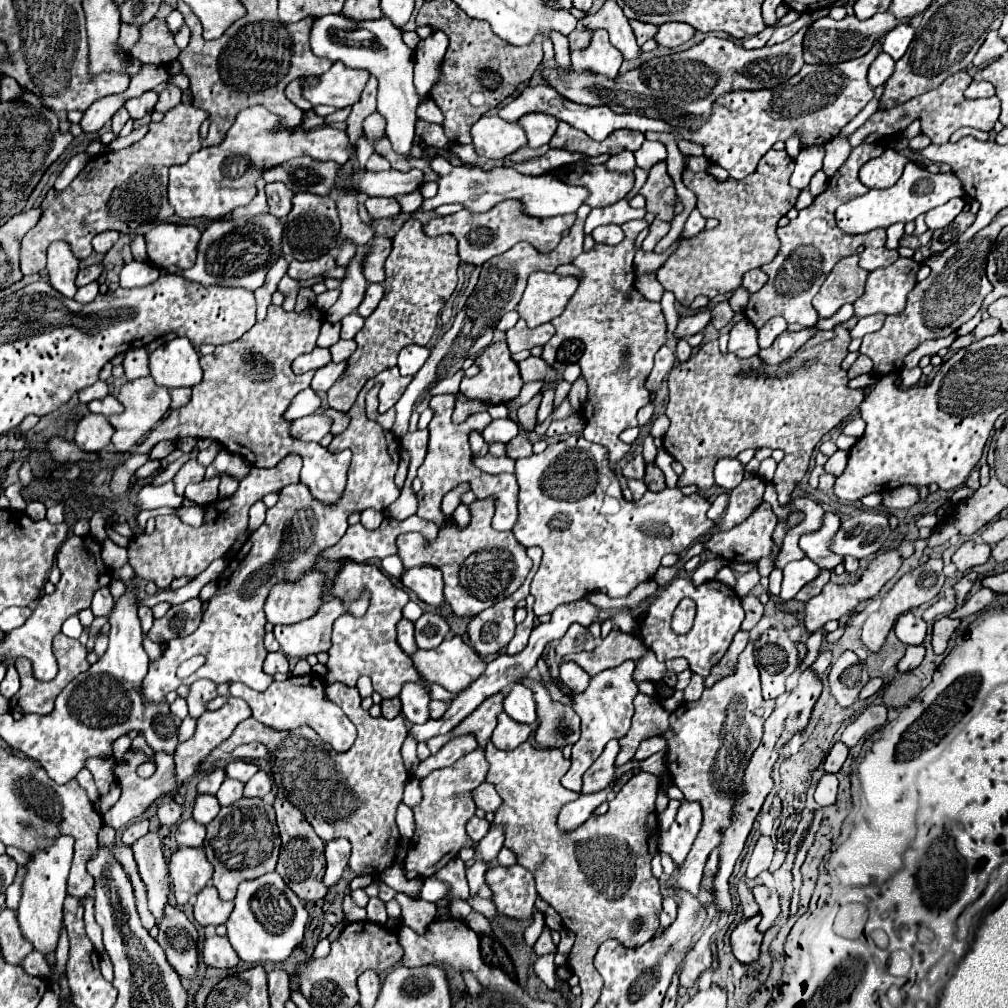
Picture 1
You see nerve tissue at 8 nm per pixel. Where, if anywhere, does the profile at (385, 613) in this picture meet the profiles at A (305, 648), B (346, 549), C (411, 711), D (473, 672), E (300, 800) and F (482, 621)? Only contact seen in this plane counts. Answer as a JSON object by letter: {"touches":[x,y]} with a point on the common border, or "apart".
{"A":{"touches":[349,612]},"B":{"touches":[353,559]},"C":{"touches":[408,682]},"D":{"touches":[416,668]},"E":{"touches":[343,683]},"F":"apart"}

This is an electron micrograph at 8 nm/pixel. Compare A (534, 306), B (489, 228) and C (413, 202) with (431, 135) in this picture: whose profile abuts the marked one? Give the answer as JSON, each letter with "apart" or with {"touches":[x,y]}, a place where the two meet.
{"A":"apart","B":"apart","C":"apart"}

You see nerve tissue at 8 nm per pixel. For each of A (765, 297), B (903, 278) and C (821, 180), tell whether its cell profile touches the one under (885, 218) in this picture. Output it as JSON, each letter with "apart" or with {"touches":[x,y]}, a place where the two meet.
{"A":{"touches":[856,233]},"B":"apart","C":"apart"}

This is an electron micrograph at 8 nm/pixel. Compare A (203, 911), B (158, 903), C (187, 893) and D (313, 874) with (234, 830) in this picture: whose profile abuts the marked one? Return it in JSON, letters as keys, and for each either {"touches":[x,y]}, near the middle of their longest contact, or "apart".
{"A":{"touches":[218,893]},"B":"apart","C":{"touches":[210,863]},"D":{"touches":[279,837]}}

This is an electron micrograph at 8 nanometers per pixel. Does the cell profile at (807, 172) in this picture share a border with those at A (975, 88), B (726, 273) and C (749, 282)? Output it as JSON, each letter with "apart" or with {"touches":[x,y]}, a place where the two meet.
{"A":"apart","B":{"touches":[790,177]},"C":"apart"}

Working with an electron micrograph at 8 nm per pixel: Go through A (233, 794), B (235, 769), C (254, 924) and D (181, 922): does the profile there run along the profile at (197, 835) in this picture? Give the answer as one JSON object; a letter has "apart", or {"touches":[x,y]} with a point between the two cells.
{"A":"apart","B":"apart","C":"apart","D":"apart"}

